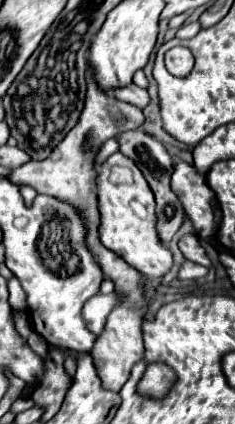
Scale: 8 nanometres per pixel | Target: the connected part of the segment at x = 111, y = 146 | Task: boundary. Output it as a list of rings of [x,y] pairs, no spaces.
[[[116,137],[109,139],[106,141],[103,146],[101,146],[101,150],[99,150],[99,154],[97,154],[97,166],[108,158],[111,154],[117,152],[119,149],[119,145]]]

